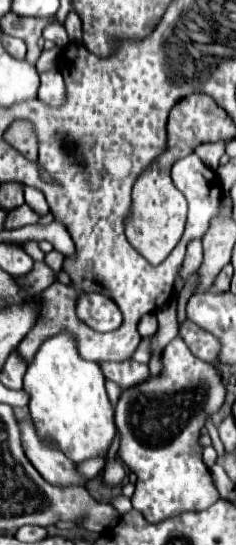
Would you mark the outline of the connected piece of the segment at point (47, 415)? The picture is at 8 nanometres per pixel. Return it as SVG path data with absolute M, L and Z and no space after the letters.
M57 333L39 347L27 367L23 387L31 395L31 421L39 437L57 445L75 463L107 455L117 427L113 421L113 405L105 391L105 377L97 363L79 357L71 333Z

